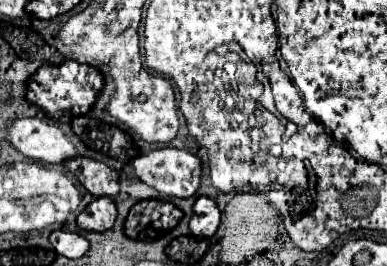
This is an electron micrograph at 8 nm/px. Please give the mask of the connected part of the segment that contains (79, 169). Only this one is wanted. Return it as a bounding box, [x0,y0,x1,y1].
[66,158,120,198]

